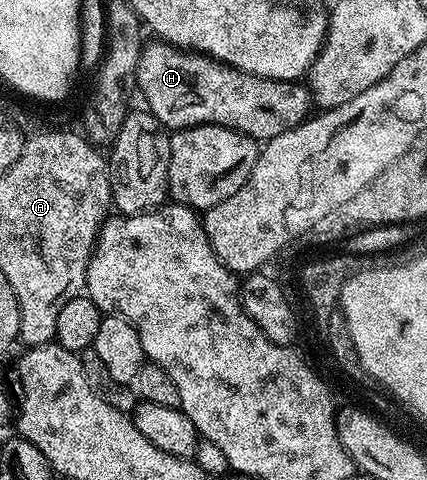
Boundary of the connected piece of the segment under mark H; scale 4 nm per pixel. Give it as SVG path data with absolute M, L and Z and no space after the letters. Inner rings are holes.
M155 39L152 45L151 42L144 44L143 54L139 57L139 66L135 69L134 80L137 82L137 89L139 85L144 99L147 100L146 108L171 131L190 129L192 125L223 125L226 129L235 129L245 137L252 137L257 143L266 143L285 131L295 129L302 121L308 120L313 109L311 92L304 84L293 81L271 81L268 77L242 73L224 61L180 49L178 45L168 44L162 39Z

